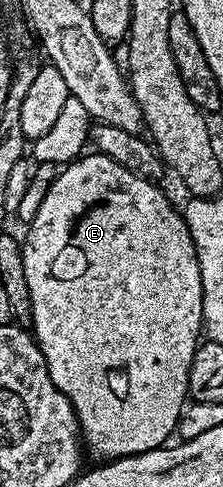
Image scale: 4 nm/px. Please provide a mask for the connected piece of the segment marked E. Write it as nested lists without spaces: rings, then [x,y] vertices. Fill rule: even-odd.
[[[83,155],[77,161],[70,162],[55,176],[54,181],[48,187],[48,191],[44,195],[44,203],[40,203],[40,211],[36,211],[36,215],[28,222],[30,229],[24,236],[22,241],[22,254],[24,255],[24,276],[28,278],[28,295],[32,299],[32,336],[37,341],[40,351],[44,355],[44,359],[48,363],[48,375],[52,379],[52,383],[56,383],[56,387],[63,395],[68,398],[70,405],[74,408],[74,414],[78,420],[78,428],[80,430],[81,440],[84,442],[85,448],[90,449],[98,456],[98,459],[113,459],[115,457],[131,457],[132,455],[140,455],[144,451],[152,451],[153,449],[161,449],[171,440],[174,429],[179,428],[182,420],[182,411],[187,408],[188,394],[190,392],[190,384],[188,383],[188,375],[192,367],[192,359],[194,353],[198,350],[200,338],[203,336],[202,317],[201,317],[201,273],[200,263],[197,262],[196,247],[193,246],[192,235],[189,234],[183,214],[178,209],[174,210],[174,205],[157,189],[158,185],[153,180],[141,177],[132,170],[126,170],[120,163],[114,162],[113,159],[103,155]]]

